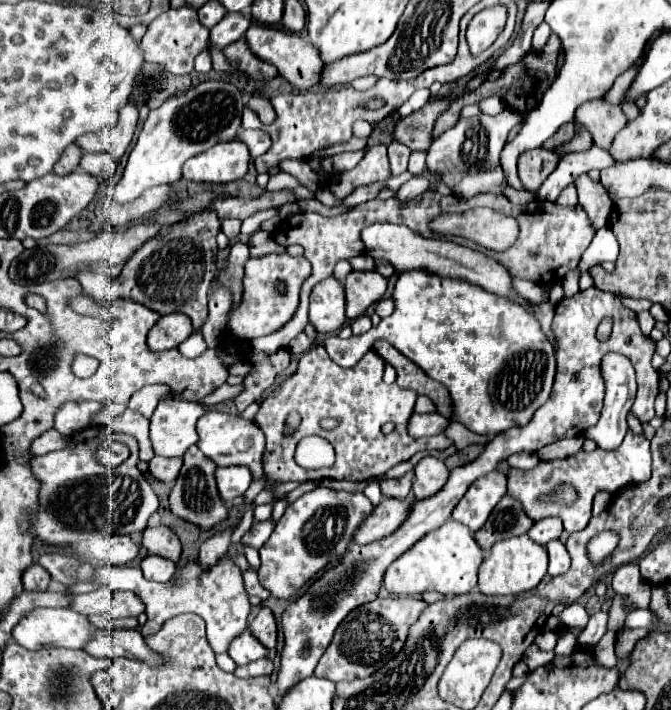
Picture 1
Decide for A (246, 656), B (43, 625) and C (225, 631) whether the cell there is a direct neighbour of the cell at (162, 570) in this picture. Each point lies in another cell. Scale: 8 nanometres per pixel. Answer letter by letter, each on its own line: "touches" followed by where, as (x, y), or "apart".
A: apart
B: apart
C: touches (156, 580)

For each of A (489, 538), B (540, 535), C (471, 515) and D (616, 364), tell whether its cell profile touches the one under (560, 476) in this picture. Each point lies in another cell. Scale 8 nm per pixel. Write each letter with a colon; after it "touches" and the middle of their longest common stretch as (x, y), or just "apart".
A: touches (521, 506)
B: touches (552, 516)
C: touches (506, 483)
D: touches (614, 448)

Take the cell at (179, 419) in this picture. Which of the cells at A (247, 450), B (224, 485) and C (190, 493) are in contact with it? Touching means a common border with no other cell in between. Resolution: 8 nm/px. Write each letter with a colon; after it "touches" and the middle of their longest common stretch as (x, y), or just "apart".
A: touches (195, 426)
B: apart
C: touches (188, 448)

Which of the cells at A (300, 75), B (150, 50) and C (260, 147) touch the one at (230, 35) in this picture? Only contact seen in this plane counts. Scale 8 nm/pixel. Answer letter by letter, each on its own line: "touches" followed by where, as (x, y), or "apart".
A: touches (247, 29)
B: touches (208, 39)
C: apart

